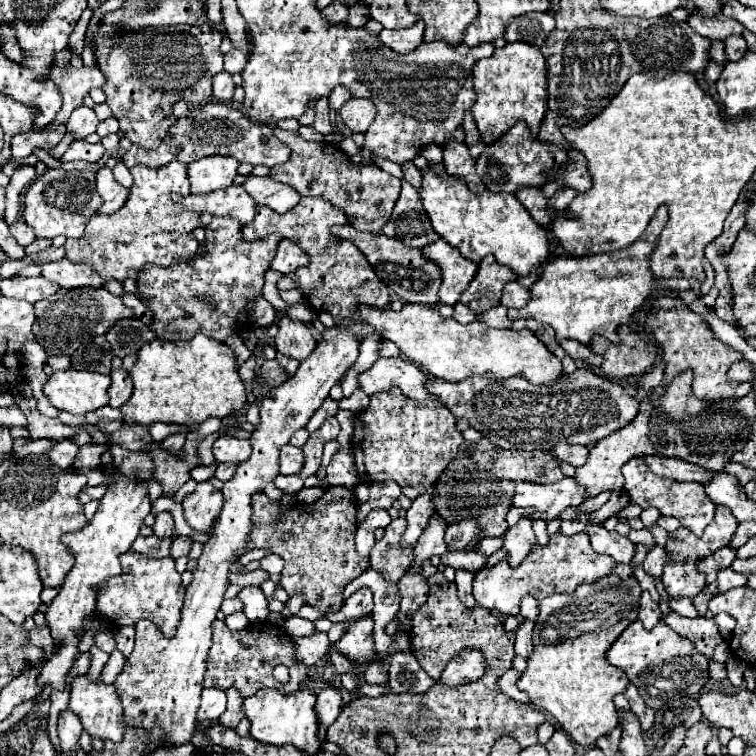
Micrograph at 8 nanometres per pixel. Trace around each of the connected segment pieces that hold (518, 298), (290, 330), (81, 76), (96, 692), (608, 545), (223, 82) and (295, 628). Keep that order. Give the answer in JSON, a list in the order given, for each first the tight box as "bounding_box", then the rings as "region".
[{"bounding_box":[501,282,531,308],"region":[[[517,282],[505,284],[503,296],[501,296],[503,306],[507,306],[507,308],[523,308],[529,300],[531,300],[531,292],[527,288],[519,286]]]},{"bounding_box":[275,316,317,360],"region":[[[283,316],[279,318],[277,326],[279,326],[279,332],[275,336],[277,352],[295,360],[305,360],[315,350],[317,342],[313,340],[313,334],[305,322]]]},{"bounding_box":[51,66,105,124],"region":[[[53,66],[51,76],[63,96],[63,106],[61,106],[59,114],[55,116],[57,124],[65,124],[69,120],[71,112],[83,104],[83,96],[89,94],[91,88],[95,88],[95,86],[101,88],[105,84],[105,78],[97,66],[95,68],[83,66],[81,70],[77,70],[73,66],[67,66],[67,68]]]},{"bounding_box":[69,676,125,742],"region":[[[77,676],[71,684],[69,708],[75,710],[75,714],[79,714],[83,730],[89,732],[91,736],[97,736],[101,740],[113,740],[113,742],[123,740],[125,718],[123,718],[123,706],[121,706],[121,700],[119,700],[115,686],[107,686],[101,680],[93,682],[87,676]]]},{"bounding_box":[587,526,635,564],"region":[[[587,526],[587,532],[591,536],[591,544],[597,554],[607,554],[615,562],[623,564],[631,562],[635,554],[635,544],[629,538],[619,536],[617,532],[607,532],[603,526]]]},{"bounding_box":[213,72,233,102],"region":[[[219,72],[215,74],[215,80],[213,80],[213,96],[221,102],[231,102],[233,98],[233,80],[231,80],[231,74],[229,72]]]},{"bounding_box":[283,616,315,638],"region":[[[299,616],[287,618],[285,624],[283,624],[283,628],[285,628],[285,632],[287,632],[289,636],[293,636],[293,638],[295,638],[295,636],[309,636],[309,634],[315,632],[313,622],[303,620],[303,618],[299,618]]]}]

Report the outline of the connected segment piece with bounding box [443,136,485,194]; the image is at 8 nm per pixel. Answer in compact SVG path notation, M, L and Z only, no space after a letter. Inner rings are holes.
M453 136L447 138L447 142L443 144L443 162L445 170L453 176L461 176L467 182L469 190L477 194L485 190L481 178L475 174L475 160L471 158L465 142L457 142Z

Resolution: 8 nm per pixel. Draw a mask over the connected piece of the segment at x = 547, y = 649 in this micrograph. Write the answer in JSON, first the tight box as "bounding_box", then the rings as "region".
{"bounding_box":[517,574,643,746],"region":[[[615,574],[601,578],[599,582],[587,582],[581,588],[575,590],[575,594],[569,596],[547,596],[539,602],[539,616],[535,620],[533,630],[533,654],[527,660],[529,666],[523,672],[521,680],[517,682],[519,690],[527,692],[531,698],[531,704],[535,708],[541,708],[549,712],[561,728],[565,728],[567,736],[579,744],[579,746],[593,746],[599,736],[607,734],[619,724],[619,714],[613,704],[613,698],[617,694],[625,694],[629,678],[623,670],[611,666],[605,658],[607,650],[619,638],[619,634],[637,620],[639,616],[639,598],[643,590],[637,582],[637,578],[619,580]]]}

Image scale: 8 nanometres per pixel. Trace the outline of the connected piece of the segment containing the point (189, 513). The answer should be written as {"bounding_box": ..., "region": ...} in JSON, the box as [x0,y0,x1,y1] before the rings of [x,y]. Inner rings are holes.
{"bounding_box":[183,482,223,532],"region":[[[201,482],[183,500],[185,520],[197,532],[211,532],[211,522],[215,522],[219,506],[223,506],[223,494],[211,482]]]}

